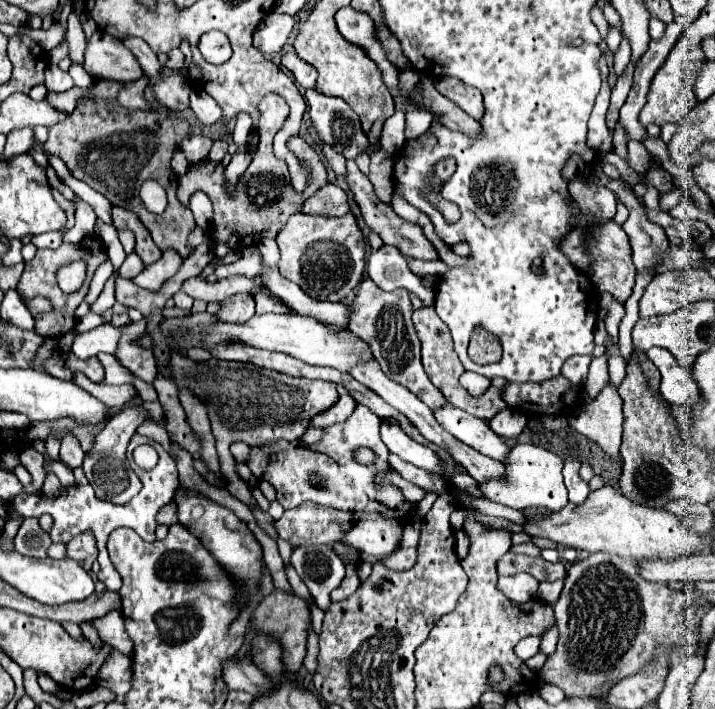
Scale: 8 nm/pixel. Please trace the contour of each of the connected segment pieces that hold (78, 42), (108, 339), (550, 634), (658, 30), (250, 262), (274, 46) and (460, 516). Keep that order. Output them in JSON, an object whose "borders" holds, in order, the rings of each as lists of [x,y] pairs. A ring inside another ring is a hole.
{"borders":[[[[73,10],[69,16],[69,26],[67,26],[67,40],[69,40],[69,58],[73,62],[83,62],[83,50],[85,50],[85,34],[81,28],[81,12]]],[[[101,324],[101,326],[97,326],[95,330],[89,330],[89,332],[85,332],[85,334],[77,334],[71,352],[73,352],[79,360],[97,356],[99,352],[109,352],[109,354],[113,354],[125,328],[127,328],[127,326],[115,328],[113,324]]],[[[549,628],[545,634],[543,634],[543,642],[541,642],[541,648],[539,648],[545,656],[551,656],[555,654],[557,650],[557,628]]],[[[651,18],[651,22],[649,22],[651,40],[661,40],[663,34],[665,34],[665,28],[667,28],[665,22],[661,22],[661,20],[657,20],[657,18]]],[[[247,252],[247,256],[242,256],[234,263],[218,266],[214,273],[219,279],[223,279],[234,275],[255,276],[259,270],[261,270],[259,252]]],[[[271,12],[257,26],[257,32],[253,34],[253,46],[261,52],[267,52],[267,54],[279,52],[285,46],[293,28],[299,26],[299,22],[301,22],[301,18],[297,14]]],[[[455,508],[455,510],[451,512],[449,522],[451,522],[451,526],[453,526],[455,530],[461,530],[467,518],[469,518],[469,510],[467,510],[467,508]]]]}

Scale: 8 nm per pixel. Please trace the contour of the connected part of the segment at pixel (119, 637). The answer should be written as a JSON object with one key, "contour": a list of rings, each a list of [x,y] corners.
{"contour":[[[111,610],[111,612],[107,612],[105,616],[91,620],[91,624],[97,628],[97,634],[99,634],[99,638],[101,638],[105,644],[109,644],[111,648],[117,648],[119,652],[131,656],[133,642],[129,640],[129,636],[127,636],[127,632],[125,632],[123,616],[121,616],[119,610]]]}

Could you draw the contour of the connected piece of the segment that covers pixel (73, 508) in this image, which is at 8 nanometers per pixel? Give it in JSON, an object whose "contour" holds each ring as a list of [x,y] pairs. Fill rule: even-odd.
{"contour":[[[133,436],[131,442],[127,447],[127,460],[130,466],[133,466],[133,472],[141,479],[143,488],[131,502],[123,504],[123,506],[115,506],[115,504],[109,504],[101,498],[95,496],[95,492],[89,488],[89,486],[69,486],[67,492],[55,496],[55,498],[49,498],[45,494],[19,494],[13,498],[13,508],[23,516],[41,516],[41,514],[51,514],[53,516],[53,530],[51,530],[51,538],[53,542],[67,542],[71,540],[73,536],[85,532],[85,530],[91,530],[97,538],[97,548],[99,548],[99,564],[101,564],[101,572],[97,574],[97,578],[111,590],[111,592],[117,592],[121,588],[121,576],[117,574],[113,562],[109,560],[109,552],[107,552],[107,536],[115,530],[115,528],[129,527],[135,530],[141,538],[147,542],[153,542],[155,540],[155,514],[159,510],[159,506],[167,504],[173,500],[173,494],[179,486],[179,474],[177,474],[177,466],[175,466],[175,460],[169,456],[169,452],[155,440],[151,438],[145,438],[145,436]],[[139,444],[151,444],[157,452],[159,452],[159,464],[153,468],[153,470],[141,470],[137,468],[137,464],[133,462],[133,450],[139,446]]]}

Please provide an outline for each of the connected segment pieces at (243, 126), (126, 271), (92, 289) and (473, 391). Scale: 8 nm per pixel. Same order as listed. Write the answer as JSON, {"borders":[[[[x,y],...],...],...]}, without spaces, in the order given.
{"borders":[[[[241,112],[237,116],[236,125],[233,132],[233,142],[238,146],[237,152],[246,150],[246,141],[252,127],[252,119],[249,114]]],[[[133,252],[133,254],[129,254],[127,258],[125,258],[125,262],[121,264],[121,268],[119,268],[119,274],[123,276],[123,278],[133,278],[133,276],[137,276],[141,270],[143,270],[145,266],[143,266],[143,262],[141,262],[141,258]]],[[[107,258],[103,264],[99,264],[99,266],[101,266],[101,268],[95,270],[93,280],[91,280],[91,286],[89,286],[89,292],[87,292],[87,296],[85,296],[85,300],[87,300],[89,304],[93,304],[93,302],[97,300],[97,296],[101,294],[107,278],[113,274],[113,264],[111,264],[109,258]]],[[[463,372],[461,384],[463,384],[463,388],[465,388],[471,396],[481,396],[481,394],[485,394],[485,390],[489,388],[491,380],[485,378],[485,376],[481,376],[481,374],[475,374],[475,372]]]]}

